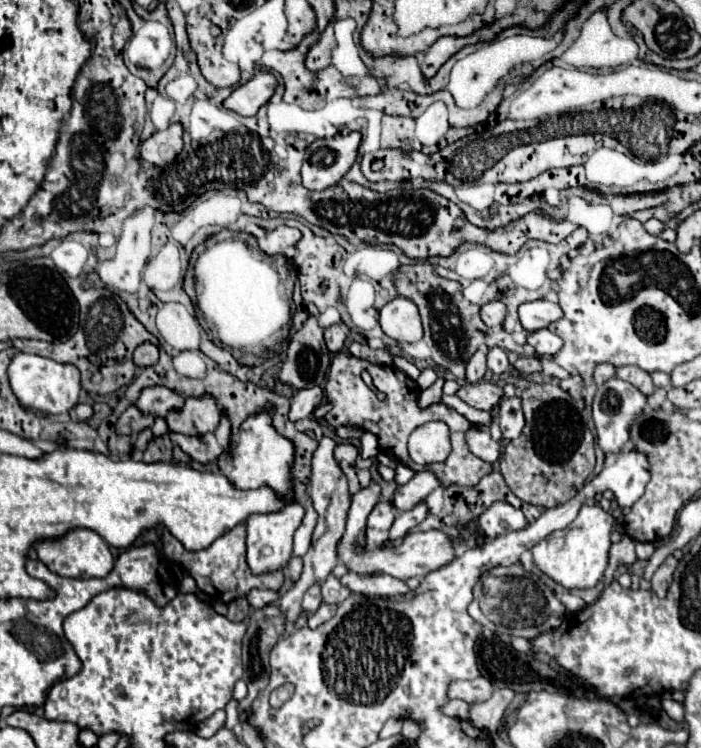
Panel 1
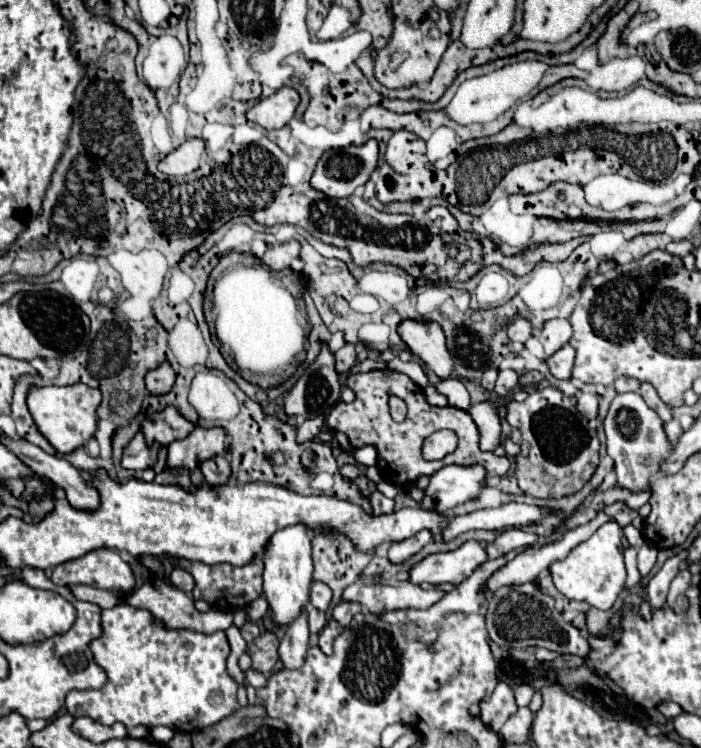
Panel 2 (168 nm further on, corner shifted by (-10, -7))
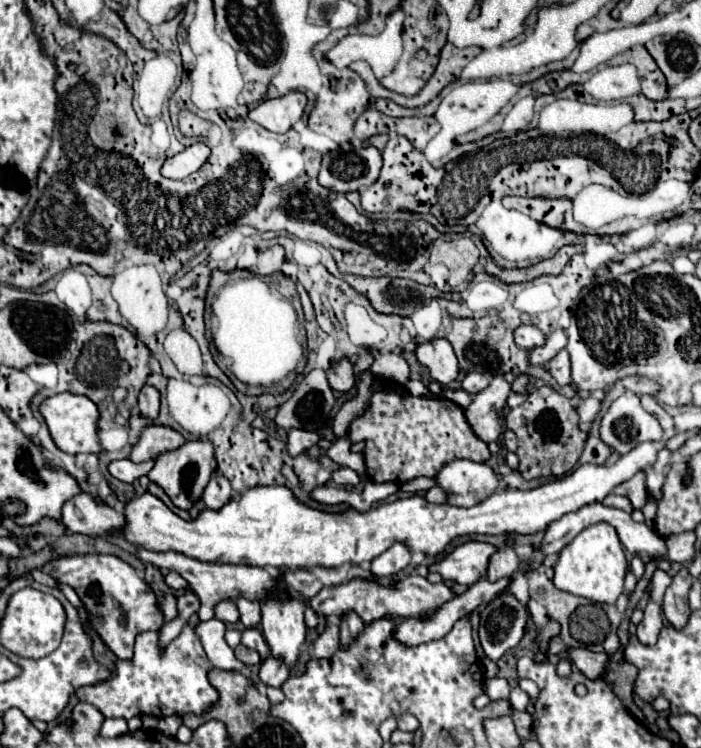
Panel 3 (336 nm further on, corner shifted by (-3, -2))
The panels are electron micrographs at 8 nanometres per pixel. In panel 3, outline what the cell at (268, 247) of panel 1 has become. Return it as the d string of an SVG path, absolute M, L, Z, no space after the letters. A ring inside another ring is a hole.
M274 245L274 247L258 253L258 263L256 263L258 269L256 269L256 273L260 273L260 275L276 273L276 271L280 271L284 261L286 261L284 247L282 245Z

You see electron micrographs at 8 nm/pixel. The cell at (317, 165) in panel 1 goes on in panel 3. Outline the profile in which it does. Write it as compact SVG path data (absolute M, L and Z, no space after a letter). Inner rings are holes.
M374 145L352 151L330 151L322 157L318 183L338 193L360 191L378 179L380 167L382 157Z

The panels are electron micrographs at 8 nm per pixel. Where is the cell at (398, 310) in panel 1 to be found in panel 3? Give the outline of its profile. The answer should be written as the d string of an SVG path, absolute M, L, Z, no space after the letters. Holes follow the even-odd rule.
M432 339L416 347L416 357L422 365L430 369L432 379L440 385L448 385L458 375L458 361L452 351L452 345L446 339Z

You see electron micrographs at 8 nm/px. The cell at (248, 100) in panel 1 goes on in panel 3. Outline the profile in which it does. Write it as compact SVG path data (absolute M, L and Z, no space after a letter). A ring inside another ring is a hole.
M290 91L276 99L264 99L248 113L248 117L268 131L284 133L296 121L300 121L304 107L306 107L306 95L300 91Z

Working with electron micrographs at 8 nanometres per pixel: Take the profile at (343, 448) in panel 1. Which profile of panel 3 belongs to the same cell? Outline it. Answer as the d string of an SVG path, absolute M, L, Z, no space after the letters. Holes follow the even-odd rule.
M340 467L340 469L336 469L336 471L332 473L332 481L334 481L334 483L342 483L342 485L358 485L358 483L362 483L360 475L358 475L354 469L350 469L350 467Z

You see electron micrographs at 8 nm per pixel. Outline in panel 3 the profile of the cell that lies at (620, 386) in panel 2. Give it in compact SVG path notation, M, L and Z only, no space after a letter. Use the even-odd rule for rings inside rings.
M624 377L620 381L628 391L636 393L636 395L642 395L642 393L650 393L654 395L656 393L656 383L648 381L648 379L640 379L640 377Z

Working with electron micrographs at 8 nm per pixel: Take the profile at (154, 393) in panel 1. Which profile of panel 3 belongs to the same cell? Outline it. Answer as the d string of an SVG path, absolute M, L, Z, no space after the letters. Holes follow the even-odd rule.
M148 425L142 429L138 443L132 447L132 455L130 459L134 463L146 461L146 459L156 459L156 455L160 455L162 451L170 451L176 449L184 443L186 439L182 437L182 433L178 433L172 427L166 425Z

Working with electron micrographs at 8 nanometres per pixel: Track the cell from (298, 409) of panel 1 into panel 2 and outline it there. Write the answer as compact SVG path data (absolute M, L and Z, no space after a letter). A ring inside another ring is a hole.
M317 416L317 418L313 418L313 420L305 420L303 426L297 428L297 440L299 440L299 444L317 438L319 432L321 432L321 428L323 428L323 424L325 424L323 416Z

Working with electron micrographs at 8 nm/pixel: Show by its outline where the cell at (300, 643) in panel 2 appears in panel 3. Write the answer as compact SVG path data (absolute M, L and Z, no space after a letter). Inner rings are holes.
M268 655L264 661L262 661L262 667L260 667L260 681L266 683L266 685L272 685L272 687L280 687L290 675L290 669L286 667L284 661Z

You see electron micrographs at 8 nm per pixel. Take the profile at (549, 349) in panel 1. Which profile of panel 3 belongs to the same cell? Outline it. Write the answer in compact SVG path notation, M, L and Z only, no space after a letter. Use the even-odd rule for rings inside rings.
M562 349L556 357L550 359L548 371L558 381L558 385L568 385L570 383L570 357L568 357L566 349Z

